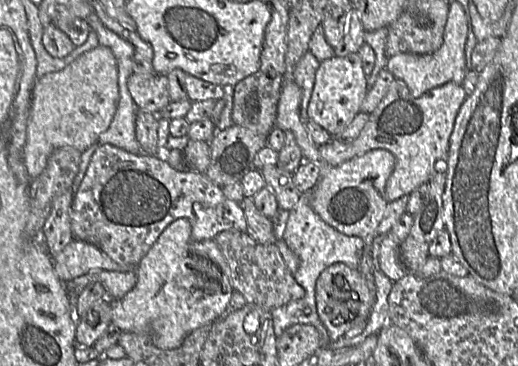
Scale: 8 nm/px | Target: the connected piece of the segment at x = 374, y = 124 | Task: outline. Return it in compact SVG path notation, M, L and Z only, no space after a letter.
M395 78L386 95L375 110L369 114L368 121L359 136L351 142L333 139L327 144L319 146L321 158L329 166L337 166L370 150L386 149L395 156L396 160L395 168L385 185L386 201L393 202L404 195L410 195L420 185L428 183L440 170L442 163L446 161L456 116L467 97L462 85L447 82L415 98L410 94L407 84L403 80Z

